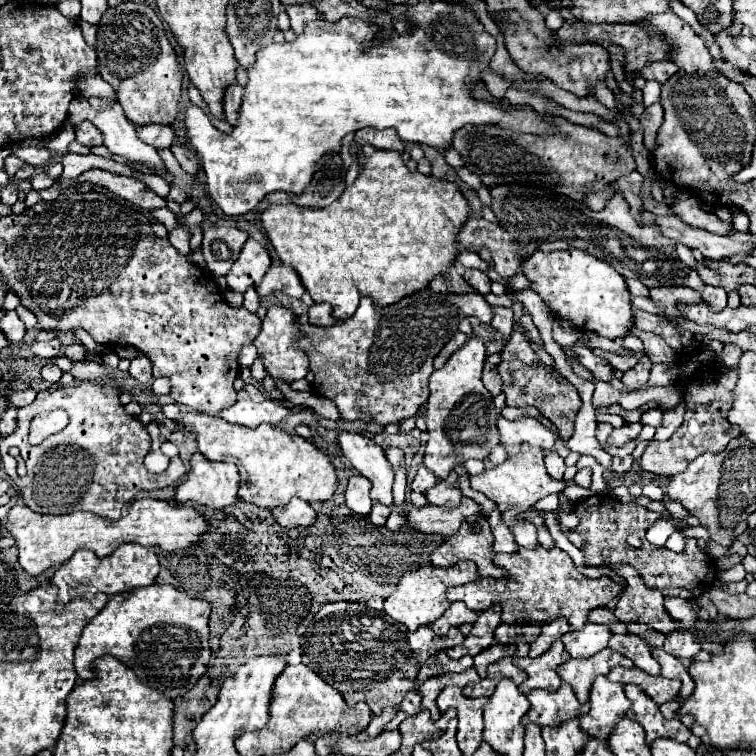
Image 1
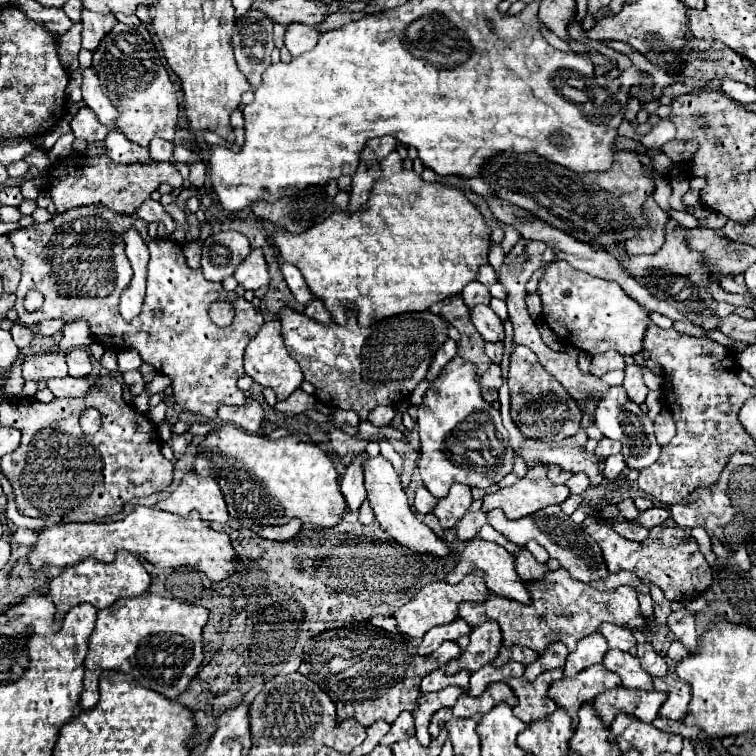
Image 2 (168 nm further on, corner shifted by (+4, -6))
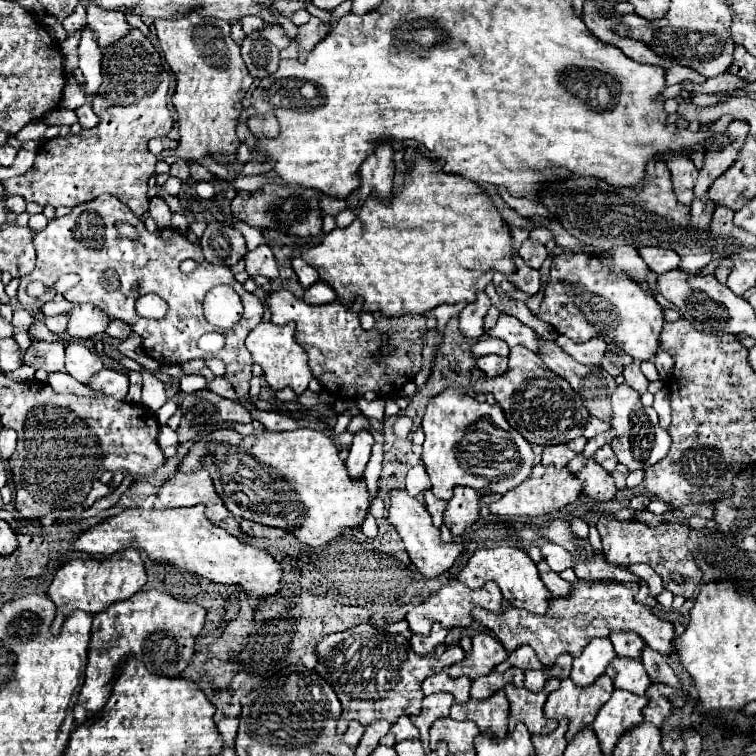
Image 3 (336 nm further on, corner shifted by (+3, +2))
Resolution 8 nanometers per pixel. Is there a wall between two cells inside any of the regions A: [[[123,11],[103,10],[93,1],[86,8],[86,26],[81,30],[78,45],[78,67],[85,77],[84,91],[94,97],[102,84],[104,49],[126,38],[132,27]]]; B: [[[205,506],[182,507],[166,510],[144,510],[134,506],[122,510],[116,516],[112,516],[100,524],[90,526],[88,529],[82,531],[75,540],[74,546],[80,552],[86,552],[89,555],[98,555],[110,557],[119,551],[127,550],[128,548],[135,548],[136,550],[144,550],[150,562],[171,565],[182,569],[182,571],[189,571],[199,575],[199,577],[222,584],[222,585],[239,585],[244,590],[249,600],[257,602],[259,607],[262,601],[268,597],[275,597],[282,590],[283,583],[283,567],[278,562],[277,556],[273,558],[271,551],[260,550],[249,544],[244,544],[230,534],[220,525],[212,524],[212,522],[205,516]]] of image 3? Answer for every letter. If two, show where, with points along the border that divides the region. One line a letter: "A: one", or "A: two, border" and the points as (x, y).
A: two, border (86, 25), (93, 30), (96, 42), (103, 49)
B: one

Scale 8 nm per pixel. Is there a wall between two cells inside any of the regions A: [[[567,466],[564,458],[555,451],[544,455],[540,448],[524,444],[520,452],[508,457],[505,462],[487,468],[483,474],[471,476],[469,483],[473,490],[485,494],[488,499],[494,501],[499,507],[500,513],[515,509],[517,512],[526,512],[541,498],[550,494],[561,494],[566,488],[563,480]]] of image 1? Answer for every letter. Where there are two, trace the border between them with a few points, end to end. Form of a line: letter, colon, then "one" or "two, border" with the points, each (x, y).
A: two, border (545, 455), (543, 460), (546, 471), (553, 478), (562, 479)

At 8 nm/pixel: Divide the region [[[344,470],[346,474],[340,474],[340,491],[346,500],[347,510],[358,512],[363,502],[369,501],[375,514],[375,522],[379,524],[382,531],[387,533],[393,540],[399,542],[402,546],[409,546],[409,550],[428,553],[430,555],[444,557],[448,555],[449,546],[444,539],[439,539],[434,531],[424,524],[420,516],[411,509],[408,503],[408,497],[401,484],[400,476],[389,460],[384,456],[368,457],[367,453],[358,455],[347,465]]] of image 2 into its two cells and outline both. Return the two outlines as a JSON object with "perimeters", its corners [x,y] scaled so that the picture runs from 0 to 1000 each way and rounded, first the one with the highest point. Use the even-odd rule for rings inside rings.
{"perimeters":[[[[484,598],[474,602],[463,615],[455,619],[458,627],[454,624],[450,627],[450,649],[458,661],[459,675],[463,677],[474,677],[480,664],[485,663],[480,620],[478,620],[478,612],[484,604],[487,604]]],[[[505,602],[484,604],[481,611],[478,612],[478,620],[480,620],[485,663],[488,663],[496,680],[496,690],[501,693],[505,702],[528,717],[529,721],[541,722],[541,728],[581,737],[593,734],[595,729],[590,716],[581,713],[574,702],[561,693],[556,683],[544,673],[536,647],[530,640],[532,630],[521,623],[515,608],[509,608]]]]}

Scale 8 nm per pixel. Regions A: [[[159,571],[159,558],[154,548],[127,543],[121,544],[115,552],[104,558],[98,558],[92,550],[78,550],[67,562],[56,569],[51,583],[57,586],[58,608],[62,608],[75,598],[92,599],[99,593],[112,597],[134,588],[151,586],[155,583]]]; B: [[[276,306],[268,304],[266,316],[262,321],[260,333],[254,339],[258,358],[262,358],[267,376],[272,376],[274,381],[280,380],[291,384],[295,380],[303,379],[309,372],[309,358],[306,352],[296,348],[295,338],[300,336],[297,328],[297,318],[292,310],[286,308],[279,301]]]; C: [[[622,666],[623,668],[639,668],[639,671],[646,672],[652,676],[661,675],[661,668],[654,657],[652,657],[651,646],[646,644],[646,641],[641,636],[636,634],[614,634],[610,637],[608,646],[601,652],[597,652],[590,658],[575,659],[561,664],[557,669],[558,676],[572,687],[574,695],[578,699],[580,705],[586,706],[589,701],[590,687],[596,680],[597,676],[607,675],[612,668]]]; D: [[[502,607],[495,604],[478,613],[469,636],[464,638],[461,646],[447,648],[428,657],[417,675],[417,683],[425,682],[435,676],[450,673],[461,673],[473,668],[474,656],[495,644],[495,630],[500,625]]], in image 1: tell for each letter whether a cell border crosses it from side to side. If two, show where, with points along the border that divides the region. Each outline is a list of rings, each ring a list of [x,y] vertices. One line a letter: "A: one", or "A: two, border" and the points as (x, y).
A: one
B: one
C: two, border (607, 648), (610, 647), (618, 651), (627, 657), (634, 666)
D: two, border (445, 650), (445, 653), (451, 659), (457, 659), (467, 654), (473, 657)

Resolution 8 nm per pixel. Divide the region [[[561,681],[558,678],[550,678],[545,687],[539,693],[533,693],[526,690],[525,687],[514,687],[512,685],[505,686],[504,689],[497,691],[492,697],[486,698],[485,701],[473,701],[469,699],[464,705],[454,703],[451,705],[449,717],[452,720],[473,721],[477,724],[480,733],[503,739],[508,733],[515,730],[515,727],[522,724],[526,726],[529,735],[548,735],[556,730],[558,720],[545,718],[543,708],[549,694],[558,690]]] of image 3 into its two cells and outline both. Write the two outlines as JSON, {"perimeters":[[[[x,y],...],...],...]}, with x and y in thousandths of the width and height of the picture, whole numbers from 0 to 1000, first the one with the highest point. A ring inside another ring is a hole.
{"perimeters":[[[[728,897],[713,917],[694,909],[668,907],[667,918],[673,929],[672,970],[688,958],[696,960],[700,972],[725,972],[735,966],[738,952],[721,950],[718,937],[726,918],[738,913],[741,905],[738,897]]],[[[667,911],[657,914],[642,927],[620,925],[614,933],[597,933],[594,948],[598,952],[626,954],[635,970],[665,978],[672,971],[673,929]]]]}

